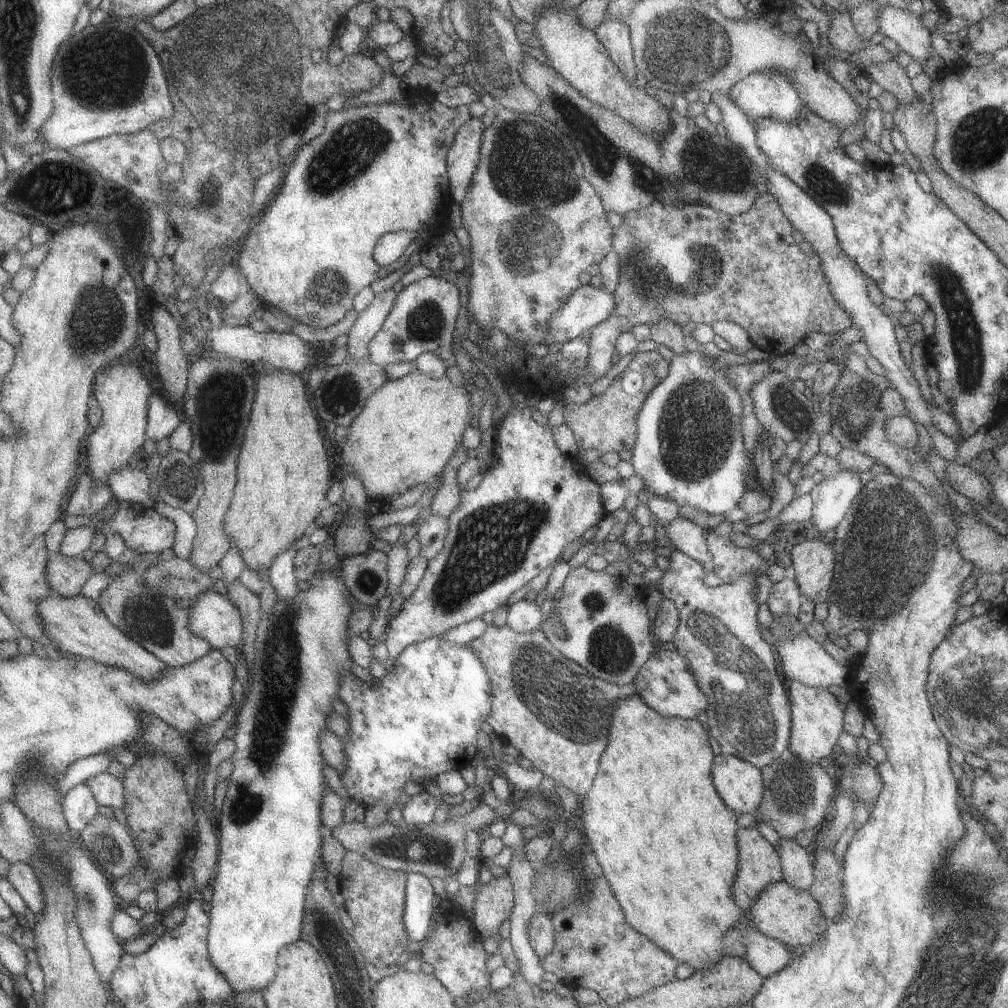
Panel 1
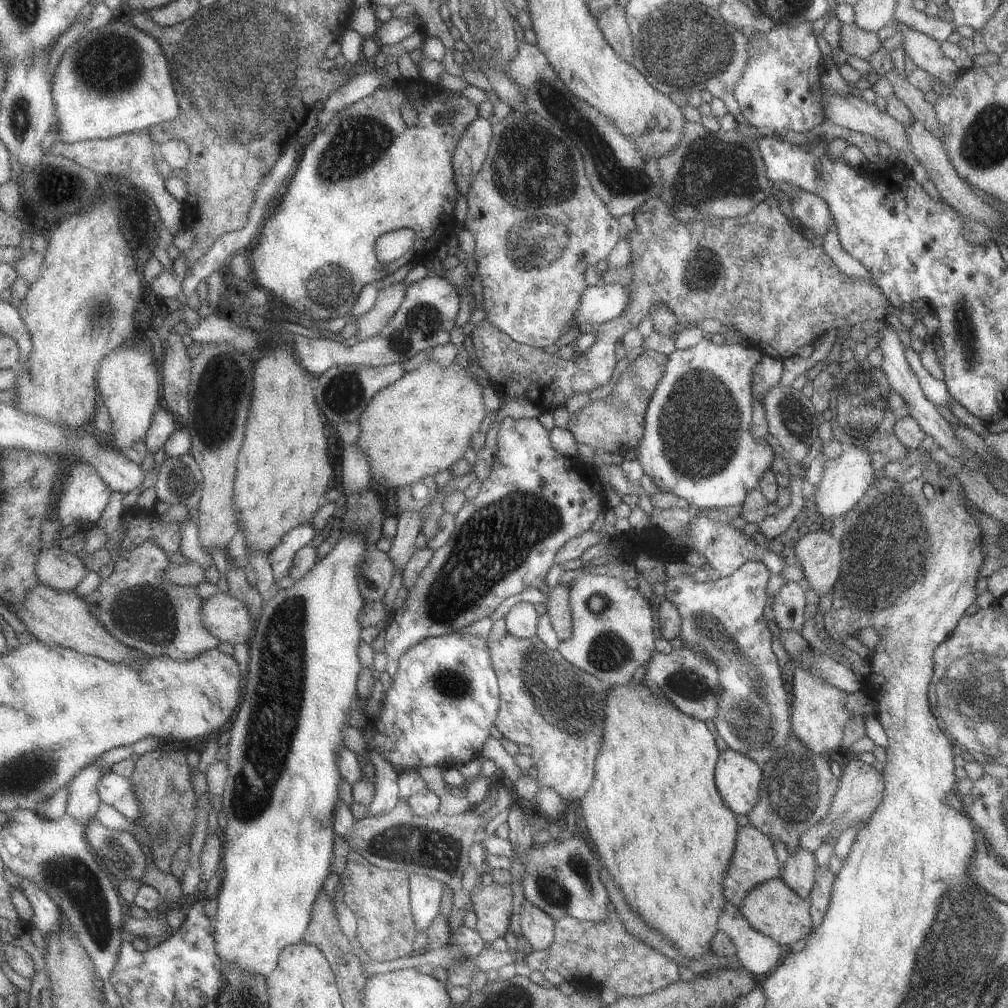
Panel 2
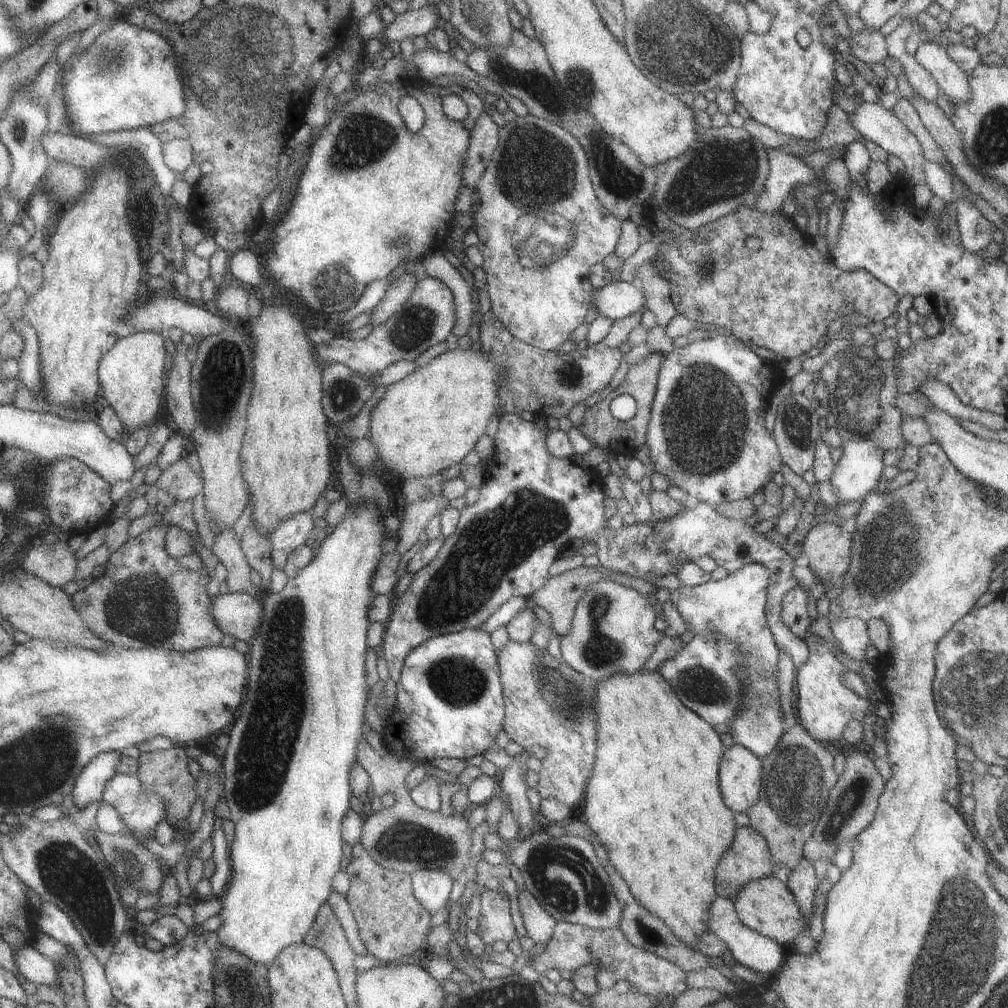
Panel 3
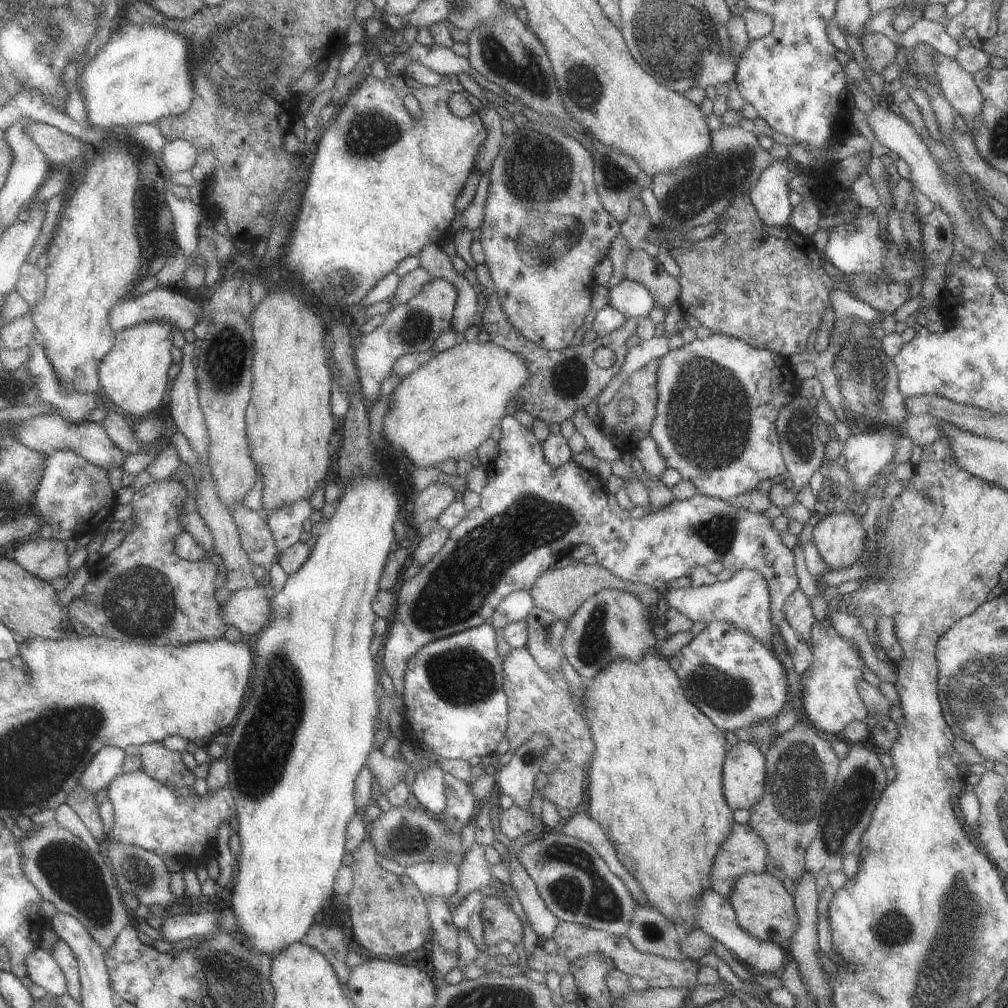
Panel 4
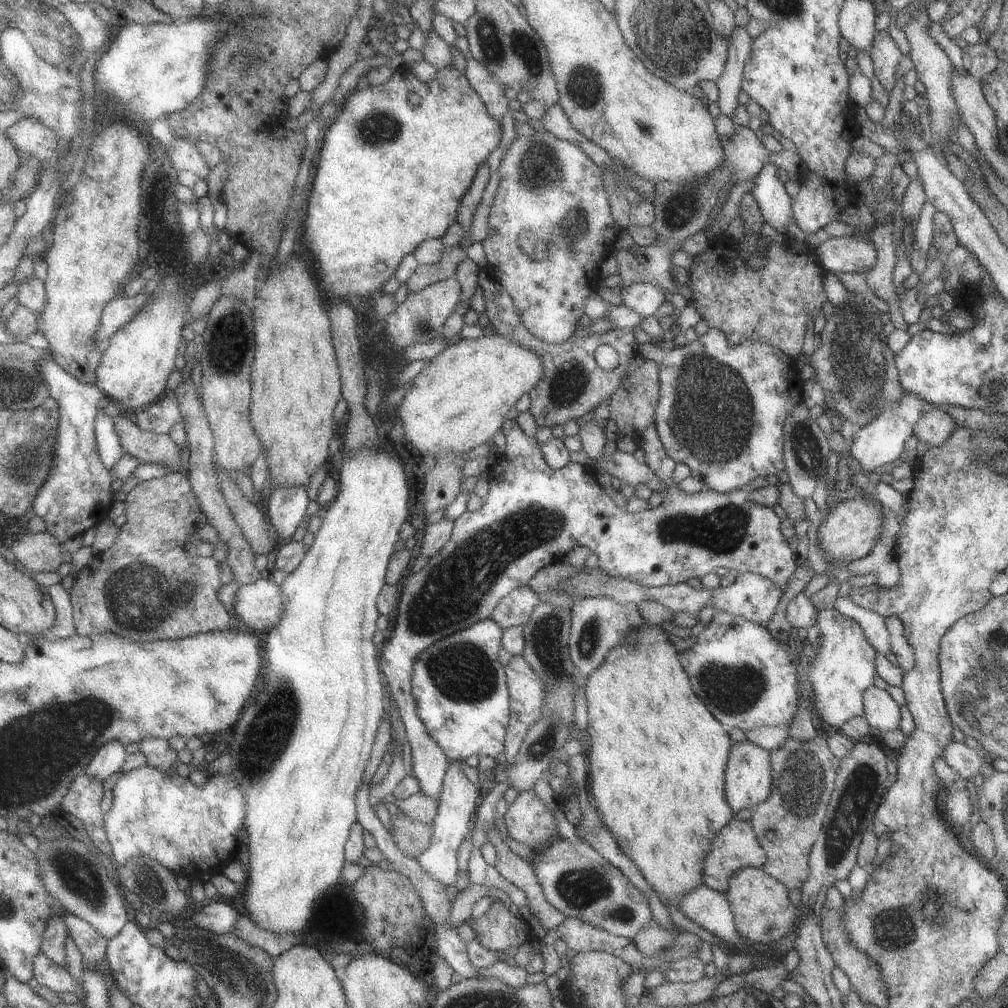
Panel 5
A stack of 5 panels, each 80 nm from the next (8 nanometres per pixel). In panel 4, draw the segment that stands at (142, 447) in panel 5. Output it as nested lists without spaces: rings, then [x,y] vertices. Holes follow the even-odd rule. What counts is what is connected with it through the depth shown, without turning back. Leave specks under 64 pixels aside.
[[[116,408],[107,410],[100,424],[110,441],[125,454],[138,453],[145,446],[137,442],[129,423]]]

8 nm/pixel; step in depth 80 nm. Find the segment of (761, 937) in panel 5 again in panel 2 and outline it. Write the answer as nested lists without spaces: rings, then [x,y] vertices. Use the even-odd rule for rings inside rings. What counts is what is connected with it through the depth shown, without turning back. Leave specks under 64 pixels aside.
[[[781,878],[769,879],[754,886],[743,897],[738,909],[751,928],[772,938],[785,950],[793,942],[805,939],[815,929],[810,917],[810,903],[796,895]]]

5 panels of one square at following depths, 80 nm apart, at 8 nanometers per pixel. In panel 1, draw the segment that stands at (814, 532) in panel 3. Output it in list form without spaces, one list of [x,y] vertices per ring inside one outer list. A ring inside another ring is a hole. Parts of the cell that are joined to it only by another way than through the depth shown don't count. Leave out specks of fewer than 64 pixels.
[[[806,539],[790,550],[790,575],[803,598],[809,598],[814,604],[827,600],[833,570],[833,549],[821,539]]]

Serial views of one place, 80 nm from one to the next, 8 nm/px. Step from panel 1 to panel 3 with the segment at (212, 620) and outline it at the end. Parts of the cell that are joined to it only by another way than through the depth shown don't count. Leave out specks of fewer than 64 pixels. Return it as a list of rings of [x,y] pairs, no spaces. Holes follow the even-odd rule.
[[[223,591],[210,600],[210,615],[222,634],[248,641],[256,633],[262,603],[253,596]]]

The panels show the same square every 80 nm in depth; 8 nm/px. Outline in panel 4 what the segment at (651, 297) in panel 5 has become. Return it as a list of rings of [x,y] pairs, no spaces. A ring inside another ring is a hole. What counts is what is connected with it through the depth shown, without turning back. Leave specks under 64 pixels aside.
[[[623,278],[608,289],[608,304],[626,318],[645,317],[654,307],[649,291],[640,284]]]

